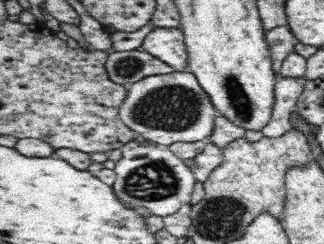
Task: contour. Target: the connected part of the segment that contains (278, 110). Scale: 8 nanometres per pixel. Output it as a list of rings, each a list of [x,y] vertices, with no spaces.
[[[305,77],[299,78],[278,78],[275,85],[275,102],[271,120],[262,129],[263,136],[276,138],[285,135],[292,129],[290,117],[295,111],[295,105],[299,101],[306,83]]]

